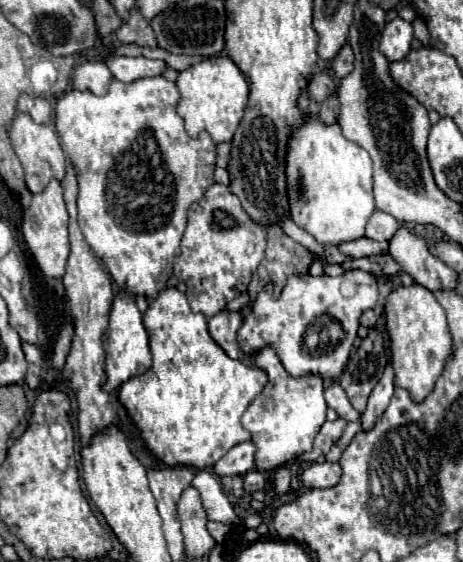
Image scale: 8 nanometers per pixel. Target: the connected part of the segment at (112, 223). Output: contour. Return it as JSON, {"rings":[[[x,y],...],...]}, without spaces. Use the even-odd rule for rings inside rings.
{"rings":[[[154,76],[154,78],[136,80],[132,84],[124,84],[124,82],[112,80],[110,90],[104,96],[96,96],[92,92],[72,90],[72,92],[64,94],[58,100],[58,104],[56,104],[56,130],[58,130],[58,134],[62,138],[66,154],[74,162],[76,174],[78,174],[78,184],[80,184],[78,220],[80,220],[80,228],[84,232],[84,238],[86,238],[88,246],[92,248],[92,252],[98,256],[98,260],[108,268],[108,272],[114,278],[114,282],[120,288],[124,288],[126,292],[130,292],[130,294],[144,294],[148,298],[148,302],[154,300],[166,288],[166,282],[172,276],[172,260],[174,260],[174,256],[180,254],[180,238],[182,238],[184,228],[186,228],[186,216],[188,216],[190,204],[196,202],[196,200],[200,200],[200,196],[204,196],[204,192],[214,184],[216,144],[208,136],[208,132],[200,132],[198,138],[188,136],[188,132],[184,130],[184,120],[176,112],[178,100],[180,100],[180,92],[178,92],[176,82],[170,82],[164,76]]]}

